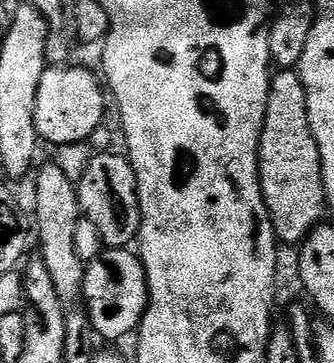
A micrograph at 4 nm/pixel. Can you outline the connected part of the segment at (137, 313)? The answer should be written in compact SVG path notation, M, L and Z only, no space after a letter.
M109 248L100 253L96 260L87 261L84 282L84 300L88 304L89 318L94 322L94 330L105 341L120 340L137 331L144 311L148 309L148 279L144 273L144 263L139 255L128 248Z

